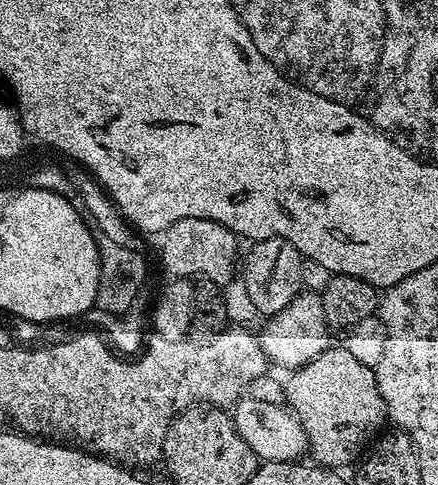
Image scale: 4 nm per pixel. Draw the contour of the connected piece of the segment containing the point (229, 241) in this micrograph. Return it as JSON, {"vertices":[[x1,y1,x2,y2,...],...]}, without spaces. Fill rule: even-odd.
{"vertices":[[178,219,170,227,166,227,160,241,160,261,172,279,197,279,224,287,231,281,238,269,238,238,222,223,214,223,210,219],[161,240,161,241,160,241],[236,269,236,272,234,272]]}

